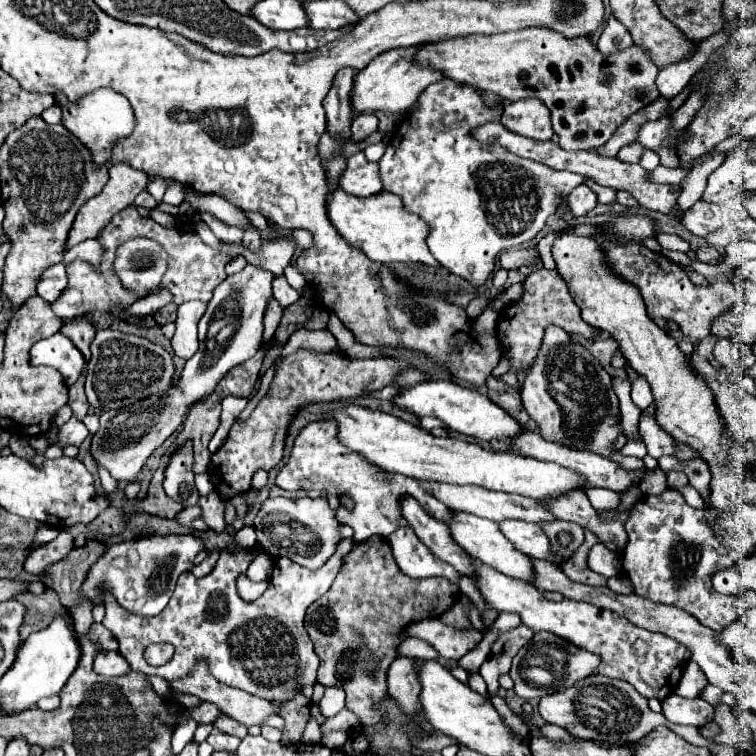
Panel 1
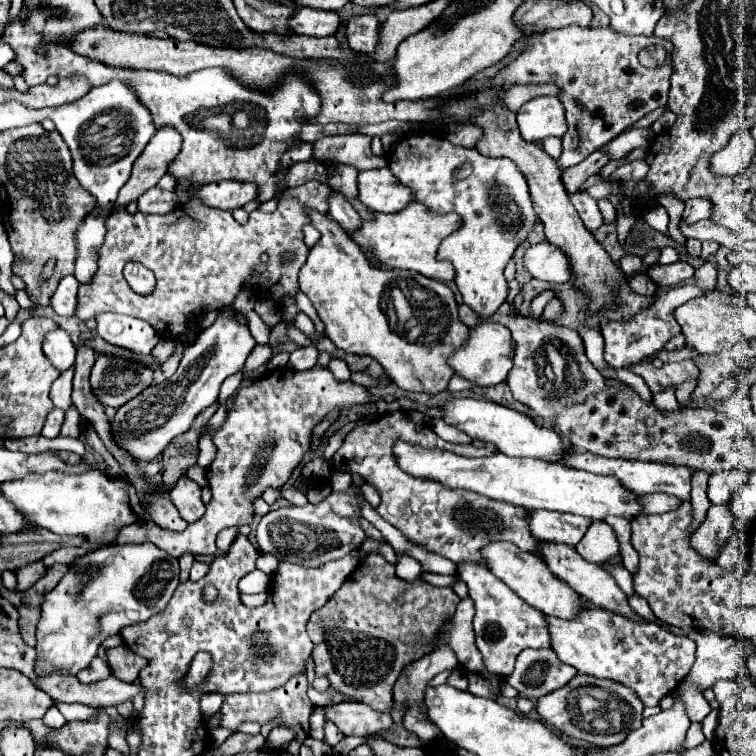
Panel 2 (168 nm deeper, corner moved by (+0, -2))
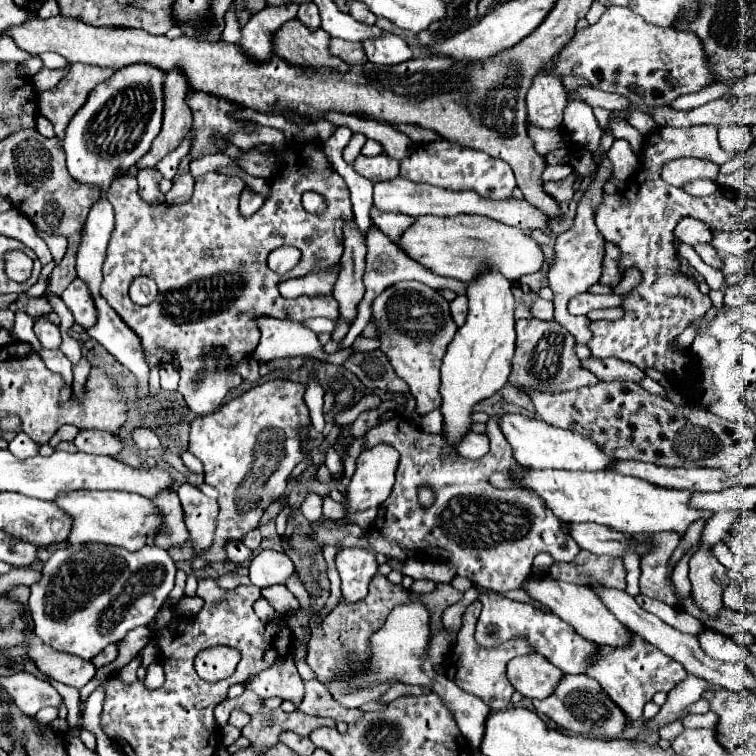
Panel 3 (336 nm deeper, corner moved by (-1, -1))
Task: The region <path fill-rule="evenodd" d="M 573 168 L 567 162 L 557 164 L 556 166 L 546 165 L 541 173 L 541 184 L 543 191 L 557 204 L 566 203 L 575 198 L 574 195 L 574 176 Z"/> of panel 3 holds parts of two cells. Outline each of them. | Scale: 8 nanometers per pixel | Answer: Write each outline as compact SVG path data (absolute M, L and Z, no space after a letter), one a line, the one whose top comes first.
M567 162L557 164L556 166L546 165L543 173L541 173L541 184L561 181L573 174L573 171L573 168Z
M571 174L569 177L562 179L561 181L552 181L543 184L543 191L549 195L552 199L557 201L557 204L566 203L575 198L574 195L574 182L576 177Z

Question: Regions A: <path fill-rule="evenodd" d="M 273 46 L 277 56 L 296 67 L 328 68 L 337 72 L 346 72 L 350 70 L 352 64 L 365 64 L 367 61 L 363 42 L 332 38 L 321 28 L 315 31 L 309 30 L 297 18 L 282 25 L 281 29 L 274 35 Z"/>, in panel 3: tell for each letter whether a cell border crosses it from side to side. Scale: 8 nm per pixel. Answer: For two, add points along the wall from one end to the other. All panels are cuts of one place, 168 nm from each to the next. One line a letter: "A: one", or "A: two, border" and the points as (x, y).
A: two, border (331, 37), (329, 39), (329, 51), (349, 66)

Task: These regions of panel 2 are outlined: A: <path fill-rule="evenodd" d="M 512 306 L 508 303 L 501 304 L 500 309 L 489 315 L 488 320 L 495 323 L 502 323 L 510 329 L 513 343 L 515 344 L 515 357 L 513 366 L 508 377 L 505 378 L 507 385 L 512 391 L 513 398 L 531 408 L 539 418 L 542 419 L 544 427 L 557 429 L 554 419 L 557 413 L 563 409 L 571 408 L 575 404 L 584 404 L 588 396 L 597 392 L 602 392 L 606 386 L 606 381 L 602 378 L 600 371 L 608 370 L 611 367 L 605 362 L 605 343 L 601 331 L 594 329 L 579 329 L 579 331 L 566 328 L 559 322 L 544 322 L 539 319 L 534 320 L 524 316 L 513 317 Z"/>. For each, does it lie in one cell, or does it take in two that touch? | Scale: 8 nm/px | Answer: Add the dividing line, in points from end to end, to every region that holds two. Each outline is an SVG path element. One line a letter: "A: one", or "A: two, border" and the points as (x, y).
A: two, border (579, 331), (585, 355), (599, 371)

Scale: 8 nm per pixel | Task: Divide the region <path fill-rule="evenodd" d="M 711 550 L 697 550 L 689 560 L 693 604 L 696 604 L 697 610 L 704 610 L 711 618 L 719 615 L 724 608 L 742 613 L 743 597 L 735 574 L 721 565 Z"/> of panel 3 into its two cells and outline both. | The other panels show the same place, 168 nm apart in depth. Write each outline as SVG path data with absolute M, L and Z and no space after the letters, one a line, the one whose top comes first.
M702 548L697 550L689 560L689 579L691 581L690 596L693 598L693 604L696 604L697 610L704 610L708 617L714 618L724 609L723 593L730 583L728 570L717 561L711 554L712 549Z
M728 571L728 576L730 578L730 583L727 585L723 593L723 604L724 608L728 608L738 613L743 611L743 597L741 596L739 583L735 580L735 574Z

